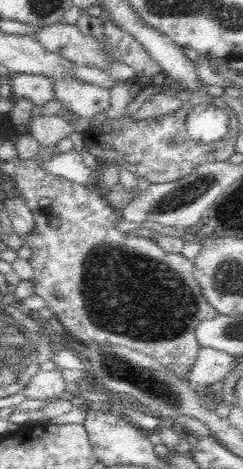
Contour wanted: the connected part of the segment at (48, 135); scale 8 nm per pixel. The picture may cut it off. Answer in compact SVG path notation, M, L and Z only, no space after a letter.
M42 112L31 116L28 133L36 138L40 148L55 148L56 151L59 142L68 138L79 127L68 120L67 116L46 115Z

